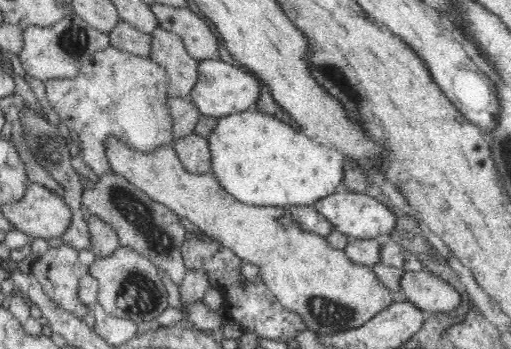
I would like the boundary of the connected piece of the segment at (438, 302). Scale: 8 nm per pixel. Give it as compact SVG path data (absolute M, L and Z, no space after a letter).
M406 270L400 278L400 290L406 301L417 306L426 315L454 311L462 302L454 287L426 270Z

